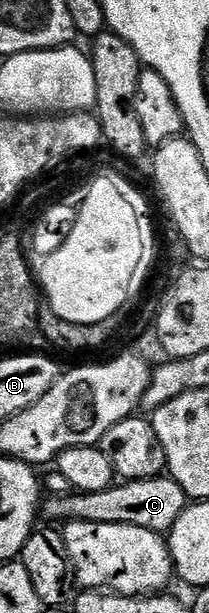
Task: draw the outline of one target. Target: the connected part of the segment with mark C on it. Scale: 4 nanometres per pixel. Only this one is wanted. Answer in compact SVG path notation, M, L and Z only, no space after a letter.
M169 476L149 478L139 482L123 481L115 484L104 492L88 492L80 494L71 492L50 496L43 501L40 514L50 524L67 522L91 522L92 524L132 524L136 528L148 528L159 532L168 532L180 520L186 510L188 499L184 488L176 484Z

